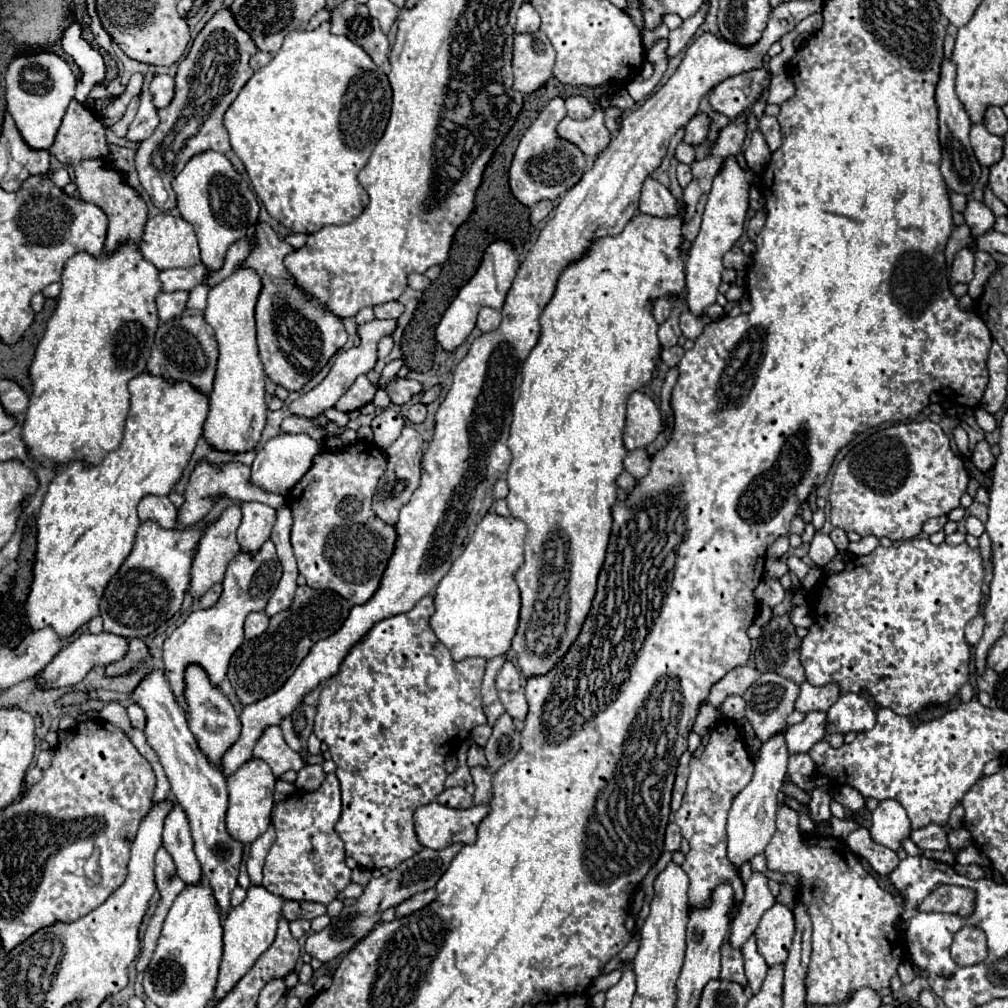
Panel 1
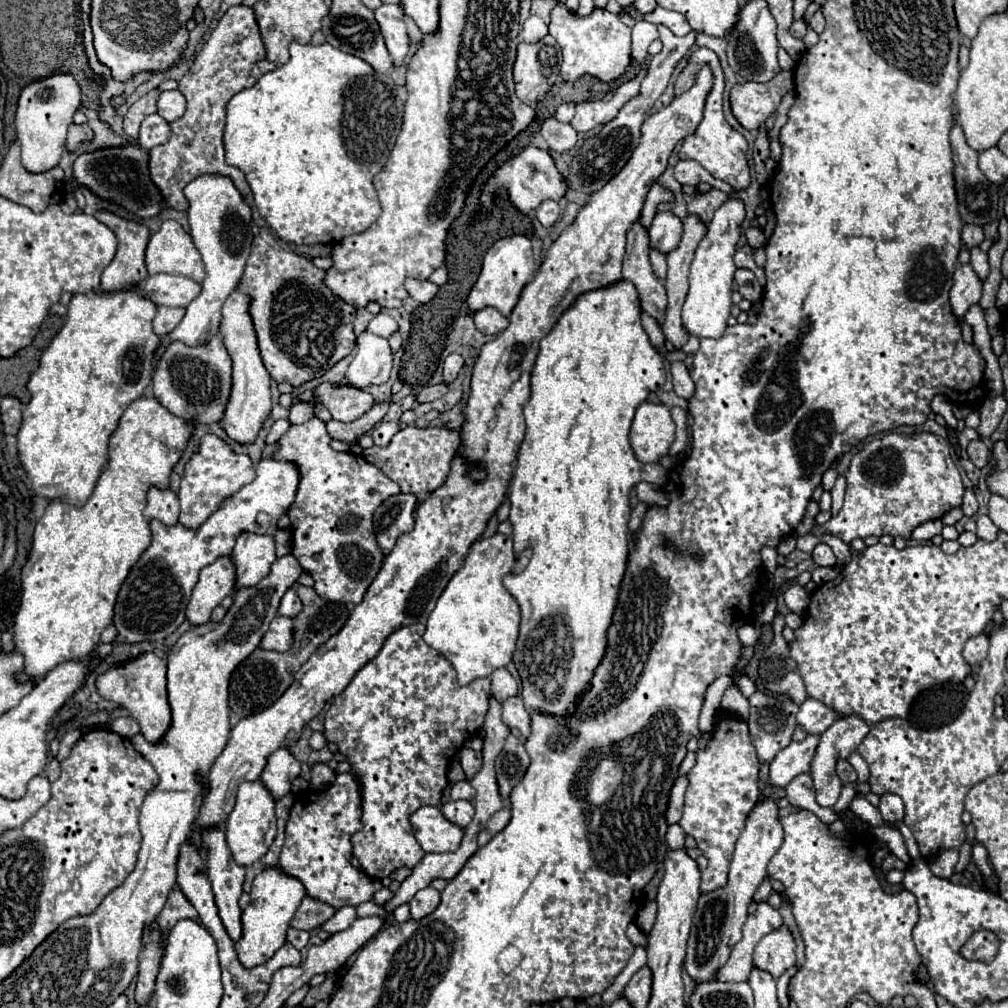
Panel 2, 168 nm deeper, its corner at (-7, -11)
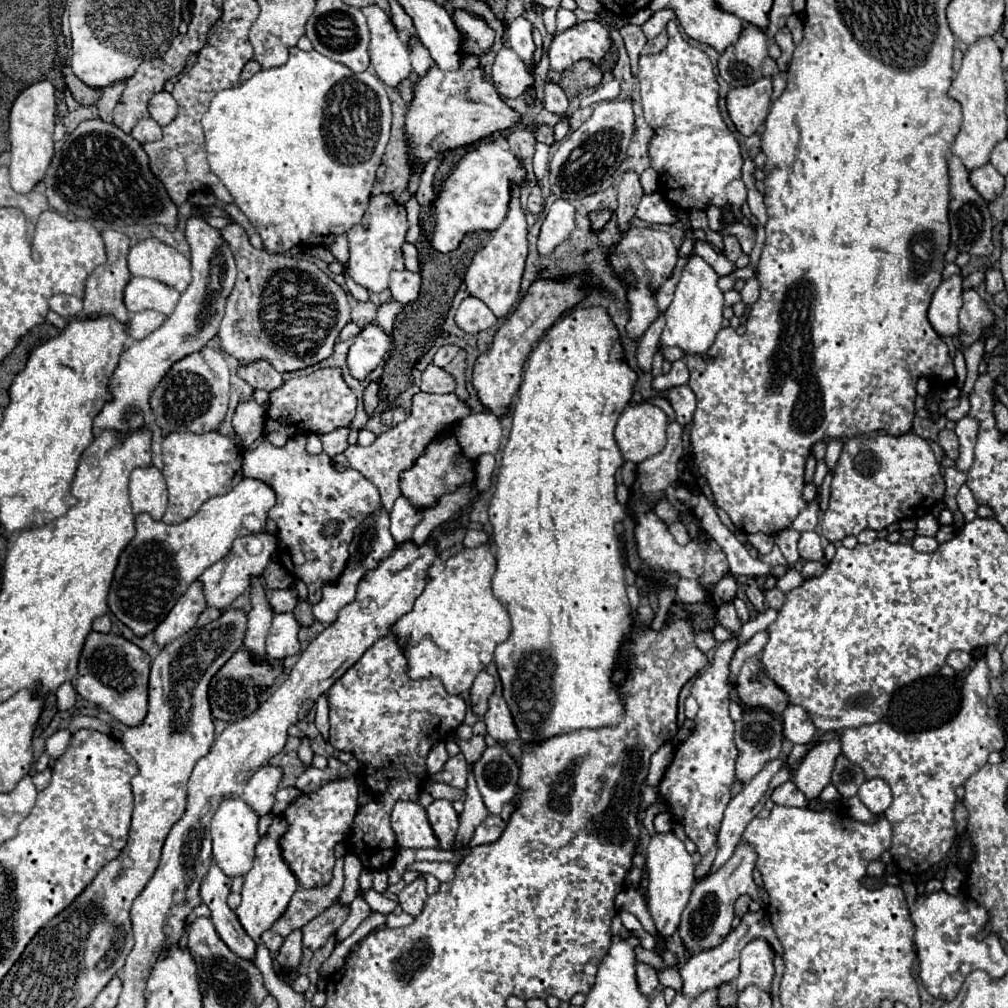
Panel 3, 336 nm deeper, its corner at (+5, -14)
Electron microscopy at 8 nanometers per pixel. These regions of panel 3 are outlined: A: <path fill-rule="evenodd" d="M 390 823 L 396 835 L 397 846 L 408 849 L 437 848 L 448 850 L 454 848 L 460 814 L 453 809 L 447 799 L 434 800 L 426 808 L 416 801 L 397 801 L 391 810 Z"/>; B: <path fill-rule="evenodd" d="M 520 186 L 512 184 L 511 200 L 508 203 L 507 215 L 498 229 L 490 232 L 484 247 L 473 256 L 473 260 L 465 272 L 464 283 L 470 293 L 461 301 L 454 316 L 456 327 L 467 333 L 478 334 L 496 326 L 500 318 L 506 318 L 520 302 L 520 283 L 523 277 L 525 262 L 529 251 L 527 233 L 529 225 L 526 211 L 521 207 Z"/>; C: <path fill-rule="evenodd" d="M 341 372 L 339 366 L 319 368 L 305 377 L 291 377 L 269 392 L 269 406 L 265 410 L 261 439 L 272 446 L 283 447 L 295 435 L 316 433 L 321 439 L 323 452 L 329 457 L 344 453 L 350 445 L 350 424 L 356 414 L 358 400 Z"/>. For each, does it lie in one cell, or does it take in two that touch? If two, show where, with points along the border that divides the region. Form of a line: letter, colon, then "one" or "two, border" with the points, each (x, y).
A: two, border (426, 808), (427, 820), (438, 846)
B: two, border (470, 294), (476, 296), (499, 318)
C: two, border (349, 427), (340, 426), (329, 432), (319, 434)

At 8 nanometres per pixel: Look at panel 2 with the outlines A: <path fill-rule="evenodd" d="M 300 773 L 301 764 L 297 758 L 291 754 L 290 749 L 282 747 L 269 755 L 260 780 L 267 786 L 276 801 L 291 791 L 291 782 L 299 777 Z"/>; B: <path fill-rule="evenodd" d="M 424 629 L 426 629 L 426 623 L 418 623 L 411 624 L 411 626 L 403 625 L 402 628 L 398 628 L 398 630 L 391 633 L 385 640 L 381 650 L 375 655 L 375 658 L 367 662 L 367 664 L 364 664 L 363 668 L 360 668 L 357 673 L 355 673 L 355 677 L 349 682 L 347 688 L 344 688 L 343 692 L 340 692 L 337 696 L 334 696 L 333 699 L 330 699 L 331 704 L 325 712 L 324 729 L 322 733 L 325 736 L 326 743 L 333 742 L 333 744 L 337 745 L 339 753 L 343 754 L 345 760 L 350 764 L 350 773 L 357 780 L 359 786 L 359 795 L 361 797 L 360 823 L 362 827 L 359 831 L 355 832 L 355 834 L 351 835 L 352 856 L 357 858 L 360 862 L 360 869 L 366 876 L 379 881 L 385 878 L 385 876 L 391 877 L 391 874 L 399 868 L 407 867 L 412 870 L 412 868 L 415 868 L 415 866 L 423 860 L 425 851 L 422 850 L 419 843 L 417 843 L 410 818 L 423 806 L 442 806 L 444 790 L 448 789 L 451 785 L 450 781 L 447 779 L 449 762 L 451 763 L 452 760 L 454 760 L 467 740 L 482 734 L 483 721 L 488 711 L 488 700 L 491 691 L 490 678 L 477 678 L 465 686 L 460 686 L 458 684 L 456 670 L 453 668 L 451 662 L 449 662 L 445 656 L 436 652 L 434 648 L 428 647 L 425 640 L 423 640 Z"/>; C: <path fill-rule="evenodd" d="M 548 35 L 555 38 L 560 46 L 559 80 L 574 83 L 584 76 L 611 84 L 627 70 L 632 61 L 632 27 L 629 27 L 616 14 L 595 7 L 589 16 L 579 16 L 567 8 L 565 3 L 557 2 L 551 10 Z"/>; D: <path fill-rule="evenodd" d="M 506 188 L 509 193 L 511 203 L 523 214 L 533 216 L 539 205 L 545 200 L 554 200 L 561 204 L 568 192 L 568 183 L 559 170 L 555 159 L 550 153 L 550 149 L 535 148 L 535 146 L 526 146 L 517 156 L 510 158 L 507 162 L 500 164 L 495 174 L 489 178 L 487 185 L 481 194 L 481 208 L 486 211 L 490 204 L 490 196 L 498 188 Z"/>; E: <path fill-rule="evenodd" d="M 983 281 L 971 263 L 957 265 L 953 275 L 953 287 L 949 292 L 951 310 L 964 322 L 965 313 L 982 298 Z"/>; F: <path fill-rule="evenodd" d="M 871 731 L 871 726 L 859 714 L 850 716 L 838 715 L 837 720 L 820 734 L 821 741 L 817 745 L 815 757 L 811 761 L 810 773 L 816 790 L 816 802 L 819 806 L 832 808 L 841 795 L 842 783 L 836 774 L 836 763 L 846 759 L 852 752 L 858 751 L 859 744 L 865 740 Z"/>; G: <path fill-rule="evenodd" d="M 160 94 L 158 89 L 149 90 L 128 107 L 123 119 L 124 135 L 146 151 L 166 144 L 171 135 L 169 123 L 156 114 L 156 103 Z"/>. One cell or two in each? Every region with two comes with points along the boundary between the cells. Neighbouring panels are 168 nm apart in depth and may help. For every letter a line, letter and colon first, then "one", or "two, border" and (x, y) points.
A: one
B: one
C: one
D: one
E: one
F: one
G: two, border (155, 113), (149, 113), (140, 123), (136, 142)

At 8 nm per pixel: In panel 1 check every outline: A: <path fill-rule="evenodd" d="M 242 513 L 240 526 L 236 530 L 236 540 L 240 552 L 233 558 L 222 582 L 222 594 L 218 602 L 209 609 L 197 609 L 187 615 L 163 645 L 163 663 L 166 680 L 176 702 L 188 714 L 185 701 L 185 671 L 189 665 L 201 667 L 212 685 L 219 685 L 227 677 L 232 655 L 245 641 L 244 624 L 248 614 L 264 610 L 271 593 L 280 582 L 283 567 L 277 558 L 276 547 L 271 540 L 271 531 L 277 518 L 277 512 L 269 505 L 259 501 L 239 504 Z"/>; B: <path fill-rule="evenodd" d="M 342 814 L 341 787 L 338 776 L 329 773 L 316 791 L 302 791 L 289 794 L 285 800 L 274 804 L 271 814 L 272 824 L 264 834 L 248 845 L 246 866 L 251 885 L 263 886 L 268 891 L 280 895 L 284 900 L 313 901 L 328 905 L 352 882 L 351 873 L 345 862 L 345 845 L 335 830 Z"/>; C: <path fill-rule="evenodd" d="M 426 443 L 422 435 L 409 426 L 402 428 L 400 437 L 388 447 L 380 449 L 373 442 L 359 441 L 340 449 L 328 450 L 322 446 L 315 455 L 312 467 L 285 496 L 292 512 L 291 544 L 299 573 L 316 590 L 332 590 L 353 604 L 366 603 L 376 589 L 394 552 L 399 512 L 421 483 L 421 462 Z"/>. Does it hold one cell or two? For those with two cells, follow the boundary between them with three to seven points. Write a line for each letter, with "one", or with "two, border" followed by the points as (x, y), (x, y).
A: two, border (270, 540), (266, 540), (256, 553), (249, 554), (241, 550)
B: two, border (272, 823), (275, 838), (264, 859), (262, 884)
C: two, border (385, 450), (386, 468), (377, 482), (370, 506), (378, 517), (394, 526)

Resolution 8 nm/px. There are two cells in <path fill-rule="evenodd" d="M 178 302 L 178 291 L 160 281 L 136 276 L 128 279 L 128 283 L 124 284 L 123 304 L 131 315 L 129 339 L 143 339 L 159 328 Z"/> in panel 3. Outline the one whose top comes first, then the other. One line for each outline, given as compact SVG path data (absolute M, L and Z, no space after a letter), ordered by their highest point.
M132 276L124 284L123 304L130 315L143 310L155 310L168 316L178 302L178 291L155 279Z
M143 310L130 316L128 324L128 336L131 341L140 340L147 337L149 333L159 328L166 319L165 315L155 310Z

